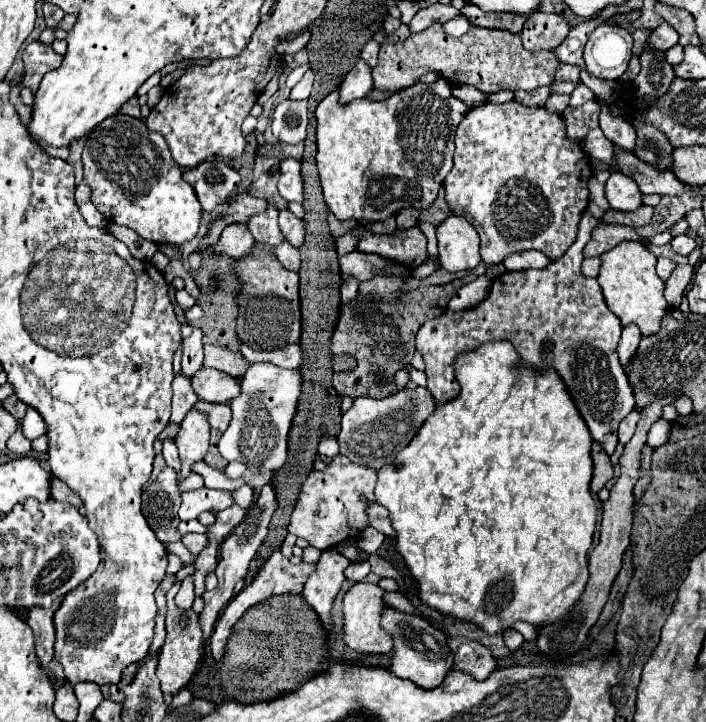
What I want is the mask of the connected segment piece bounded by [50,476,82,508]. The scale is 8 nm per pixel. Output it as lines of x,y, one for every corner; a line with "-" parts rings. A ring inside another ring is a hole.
54,476
50,478
50,496
56,498
56,500
62,500
62,502
68,502
68,504
72,504
72,506
76,506
76,508
82,506
80,496
78,496
76,492
72,492
62,480
58,480
58,478
54,478

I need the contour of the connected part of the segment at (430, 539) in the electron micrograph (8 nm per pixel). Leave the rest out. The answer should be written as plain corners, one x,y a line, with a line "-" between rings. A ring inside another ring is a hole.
502,340
482,344
470,352
462,352
454,362
454,376
460,384
460,394
454,400
442,402
426,418
420,432
410,440
410,444
394,458
392,464
378,470
376,500
388,508
394,530
398,532
396,548
404,556
410,574
420,584
420,602
440,614
450,614
456,620
480,624
488,634
502,634
516,620
528,622
532,626
546,626
560,620
582,596
588,580
588,550
592,546
592,534
596,528
596,502
590,492
592,476
592,456
590,456
590,430
582,420
574,400
566,392
566,384
554,376
554,372
534,372
518,360
516,348

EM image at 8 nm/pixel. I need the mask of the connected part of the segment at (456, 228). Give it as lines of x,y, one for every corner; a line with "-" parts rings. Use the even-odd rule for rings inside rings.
448,216
438,228
438,250
440,264
448,272
472,270
480,262
478,254
478,234
470,226
470,222
462,216

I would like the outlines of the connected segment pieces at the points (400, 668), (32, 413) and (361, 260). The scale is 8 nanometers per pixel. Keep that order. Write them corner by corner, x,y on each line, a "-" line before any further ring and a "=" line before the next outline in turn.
386,608
382,614
382,628
394,636
394,658
392,658
392,672
398,678
412,680
418,688
432,690
442,680
454,666
454,652
448,646
448,636
440,630
436,630
428,620
420,616
410,616
404,614
396,608
=
28,408
26,418
24,418
24,424
20,424
20,426
22,426
22,434
28,440
36,440
38,436
42,436
46,432
46,424
44,424
42,416
34,408
=
354,250
346,256
340,256
340,268
344,274
352,274
358,280
370,280
370,276
382,268
382,256

